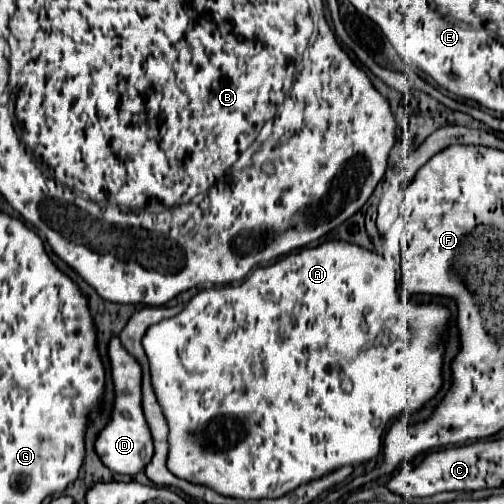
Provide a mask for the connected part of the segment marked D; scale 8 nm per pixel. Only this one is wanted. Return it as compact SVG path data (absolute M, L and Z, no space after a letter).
M113 337L109 341L107 355L109 355L109 363L111 363L111 381L113 381L113 389L115 389L115 401L113 401L111 419L107 421L107 425L103 427L103 431L99 431L99 435L95 439L95 453L99 455L99 459L111 473L133 475L133 473L143 471L143 467L149 463L149 459L153 455L151 433L149 433L149 427L145 423L143 409L141 409L141 367L123 349L123 345L117 337Z

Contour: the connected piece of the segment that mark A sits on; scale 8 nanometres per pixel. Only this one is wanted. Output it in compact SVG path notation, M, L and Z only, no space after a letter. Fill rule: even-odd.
M325 241L317 247L289 253L273 265L257 267L247 279L237 285L203 289L185 305L181 313L151 325L145 331L141 345L149 359L153 391L169 427L167 469L179 479L201 483L203 487L211 487L213 491L219 491L219 495L227 495L233 499L279 499L279 495L287 495L295 491L295 487L321 479L323 475L329 475L331 471L337 471L345 465L355 467L375 459L381 453L381 437L387 427L401 415L419 413L439 393L443 385L445 339L451 323L451 313L441 303L403 303L395 265L395 259L359 247L355 243ZM229 327L295 327L295 337L229 337Z

